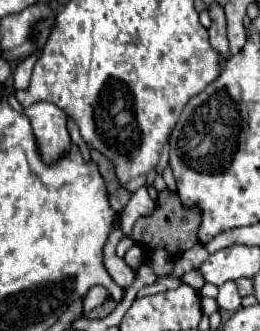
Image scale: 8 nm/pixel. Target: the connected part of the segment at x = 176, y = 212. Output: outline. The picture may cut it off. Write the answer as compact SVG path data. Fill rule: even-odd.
M168 188L158 192L158 204L154 208L154 212L150 216L142 216L136 220L134 224L134 244L140 244L144 254L150 256L156 248L164 248L172 258L176 258L176 254L182 254L184 246L196 246L198 244L198 228L200 228L200 208L186 208L180 202L178 192L170 192Z

